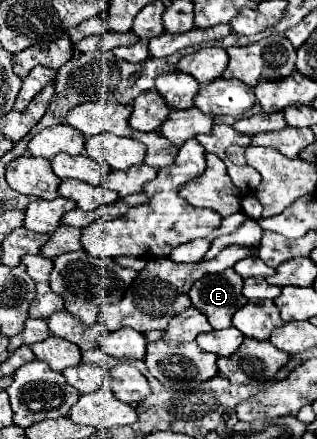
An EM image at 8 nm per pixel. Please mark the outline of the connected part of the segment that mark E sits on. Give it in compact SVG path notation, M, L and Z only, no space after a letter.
M226 269L224 273L214 273L214 275L202 277L200 281L196 281L196 283L192 285L192 289L188 291L188 297L190 297L192 305L194 305L200 313L204 313L204 315L208 317L208 321L210 321L210 325L212 325L214 329L228 329L228 327L232 325L232 323L230 323L232 315L234 315L240 307L244 307L246 301L248 301L248 299L242 295L242 277L240 277L234 269Z

